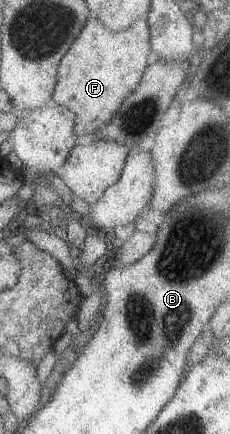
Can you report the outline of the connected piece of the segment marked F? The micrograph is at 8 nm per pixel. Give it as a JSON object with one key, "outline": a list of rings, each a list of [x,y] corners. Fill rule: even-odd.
{"outline":[[[142,18],[127,29],[114,32],[98,20],[88,20],[70,50],[59,60],[51,102],[71,110],[77,142],[103,127],[118,112],[122,100],[136,88],[146,68],[146,52],[151,52],[149,38],[148,23]]]}

